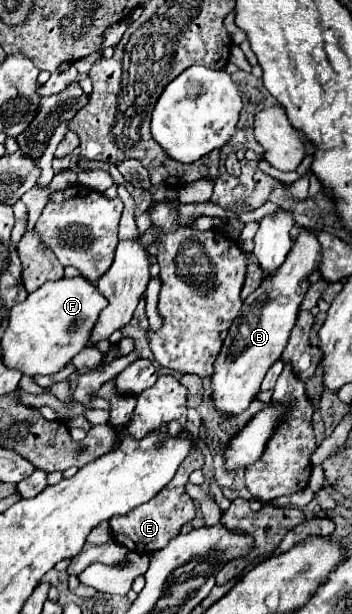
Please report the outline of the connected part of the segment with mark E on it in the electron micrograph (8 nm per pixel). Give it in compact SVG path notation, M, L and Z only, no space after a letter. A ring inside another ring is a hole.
M183 428L179 432L179 438L191 438L193 447L183 464L179 466L179 470L173 476L173 480L169 482L169 486L165 486L165 490L161 490L157 496L153 496L149 502L145 502L145 506L137 506L137 510L131 510L129 514L125 514L121 518L111 518L109 520L113 538L119 544L123 544L125 548L129 548L129 550L137 550L141 554L151 554L151 552L157 552L157 550L165 548L167 542L181 532L181 526L185 522L191 522L195 518L195 514L197 514L197 508L195 508L193 500L189 498L185 486L187 486L189 474L193 470L202 469L204 457L199 446L197 446L197 438L187 428Z

